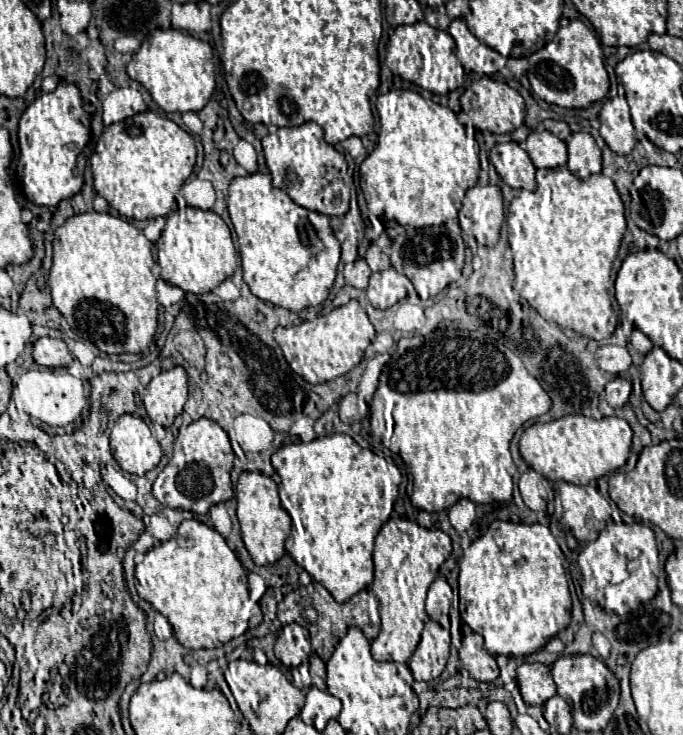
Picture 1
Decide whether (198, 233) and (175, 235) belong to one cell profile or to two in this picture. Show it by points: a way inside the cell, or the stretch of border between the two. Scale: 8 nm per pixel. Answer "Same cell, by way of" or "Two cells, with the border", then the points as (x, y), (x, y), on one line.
Same cell, by way of (187, 230)

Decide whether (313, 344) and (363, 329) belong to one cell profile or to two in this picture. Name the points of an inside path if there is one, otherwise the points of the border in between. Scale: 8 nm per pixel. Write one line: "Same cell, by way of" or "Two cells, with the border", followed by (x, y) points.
Same cell, by way of (314, 340)

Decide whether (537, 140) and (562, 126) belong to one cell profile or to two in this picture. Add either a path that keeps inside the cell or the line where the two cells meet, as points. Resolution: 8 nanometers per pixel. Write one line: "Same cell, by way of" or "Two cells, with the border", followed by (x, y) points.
Two cells, with the border (541, 127), (547, 129), (548, 131), (550, 131), (550, 133), (556, 135), (556, 137), (560, 137), (560, 139), (563, 139), (565, 142), (567, 142)

